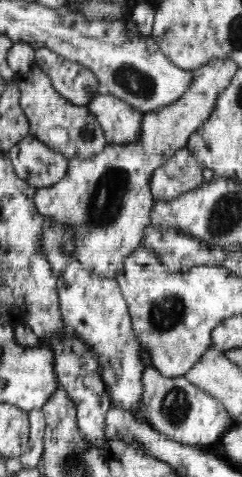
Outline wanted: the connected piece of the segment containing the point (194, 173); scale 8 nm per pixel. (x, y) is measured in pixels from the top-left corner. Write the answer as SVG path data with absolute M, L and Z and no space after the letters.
M188 148L177 150L149 179L153 203L171 201L203 185L203 167Z

